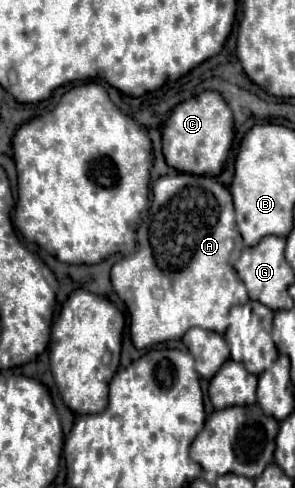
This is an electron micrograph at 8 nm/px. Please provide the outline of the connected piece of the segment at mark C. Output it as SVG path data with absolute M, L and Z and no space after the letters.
M204 91L200 97L192 97L180 103L162 127L164 157L168 167L192 173L192 175L220 175L226 167L228 153L234 141L234 119L228 103L218 91Z

